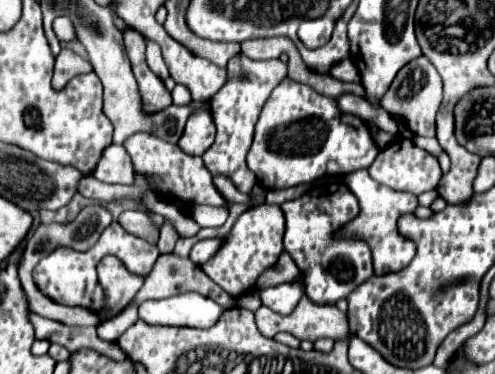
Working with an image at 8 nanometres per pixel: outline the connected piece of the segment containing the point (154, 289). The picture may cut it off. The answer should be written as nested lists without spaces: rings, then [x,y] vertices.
[[[163,253],[163,255],[159,255],[151,272],[145,279],[142,288],[128,306],[131,304],[140,305],[150,299],[165,299],[180,293],[189,293],[189,291],[201,293],[201,295],[213,299],[215,303],[219,303],[219,305],[223,305],[223,307],[227,307],[227,309],[237,303],[235,297],[229,297],[229,293],[223,293],[223,291],[217,287],[217,283],[209,281],[207,275],[203,273],[203,269],[201,269],[199,265],[195,265],[191,259],[179,257],[179,255],[175,255],[175,253]]]

